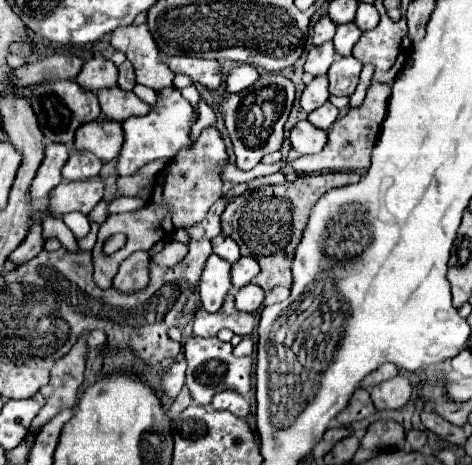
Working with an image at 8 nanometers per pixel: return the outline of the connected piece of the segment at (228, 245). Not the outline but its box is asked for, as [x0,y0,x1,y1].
[213,234,239,262]

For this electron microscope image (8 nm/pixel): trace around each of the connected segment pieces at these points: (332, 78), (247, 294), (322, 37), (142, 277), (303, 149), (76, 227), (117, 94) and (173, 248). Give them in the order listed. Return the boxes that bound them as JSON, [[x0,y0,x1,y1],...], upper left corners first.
[[329,56,363,96],[235,284,265,312],[313,16,335,46],[113,252,149,292],[289,120,327,154],[63,212,89,240],[97,86,151,122],[151,242,187,268]]

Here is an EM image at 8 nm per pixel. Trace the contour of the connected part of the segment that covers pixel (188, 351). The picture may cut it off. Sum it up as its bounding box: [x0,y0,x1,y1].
[185,336,253,406]

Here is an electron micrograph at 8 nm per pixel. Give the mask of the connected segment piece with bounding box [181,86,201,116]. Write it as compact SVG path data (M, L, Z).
M187 86L187 88L183 88L183 90L181 90L181 94L183 94L183 98L185 98L185 100L189 100L189 104L193 106L193 112L199 116L199 112L197 112L197 104L199 104L201 96L199 96L197 88L195 88L195 86Z

